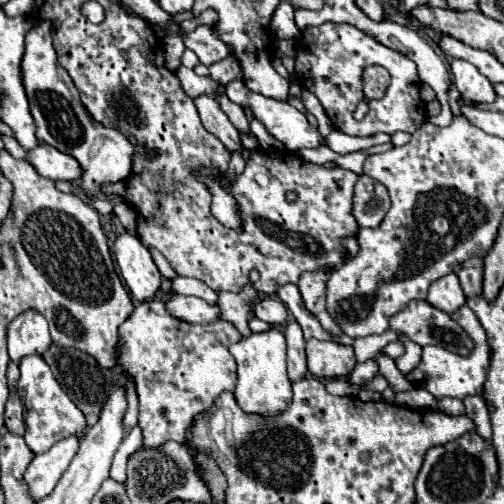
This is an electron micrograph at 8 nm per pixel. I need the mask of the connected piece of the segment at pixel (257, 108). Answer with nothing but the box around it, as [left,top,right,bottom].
[225,80,325,152]

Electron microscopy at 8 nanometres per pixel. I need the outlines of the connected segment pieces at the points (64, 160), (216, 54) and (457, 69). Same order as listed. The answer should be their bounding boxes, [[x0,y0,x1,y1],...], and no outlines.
[[27,144,81,180],[185,26,231,66],[451,60,497,102]]

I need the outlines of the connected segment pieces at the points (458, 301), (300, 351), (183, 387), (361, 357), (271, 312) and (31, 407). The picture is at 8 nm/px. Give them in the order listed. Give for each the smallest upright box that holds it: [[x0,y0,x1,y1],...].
[[427,274,467,314],[285,320,307,380],[119,300,241,448],[353,330,397,362],[253,298,287,326],[17,356,85,452]]

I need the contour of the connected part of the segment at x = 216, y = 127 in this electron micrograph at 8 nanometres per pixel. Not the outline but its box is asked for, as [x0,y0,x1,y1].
[195,96,241,152]

